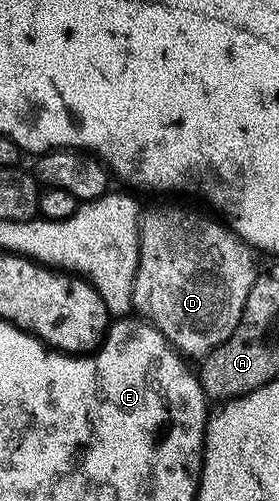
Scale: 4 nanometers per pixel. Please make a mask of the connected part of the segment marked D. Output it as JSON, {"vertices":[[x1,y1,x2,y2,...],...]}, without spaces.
{"vertices":[[150,206,141,211,138,224,140,256,132,288,134,310,139,319,156,327,179,354,190,360,205,358,221,342,228,340,228,336,232,336,256,277,255,251,225,221,206,214,190,206]]}

